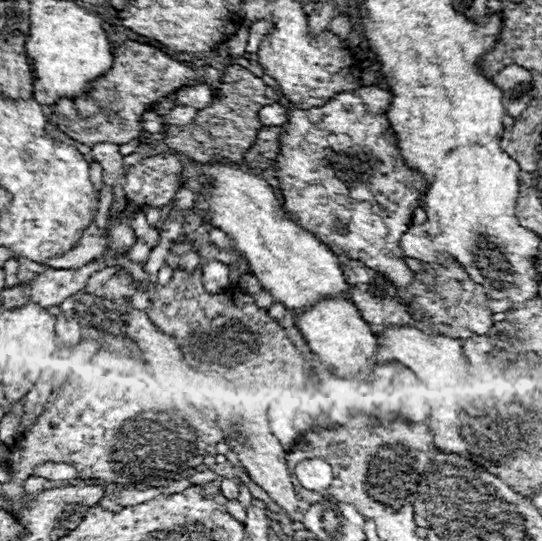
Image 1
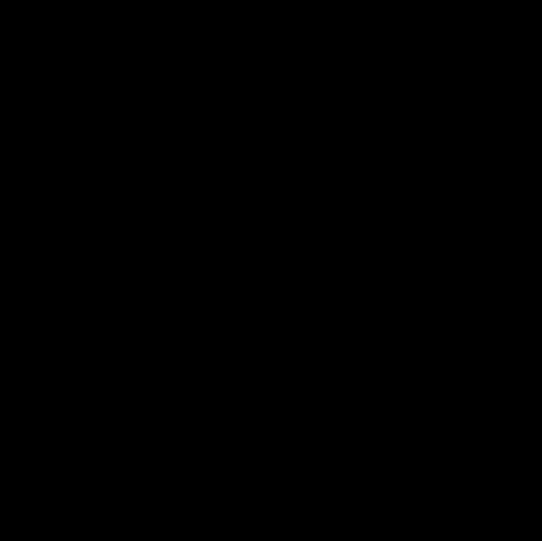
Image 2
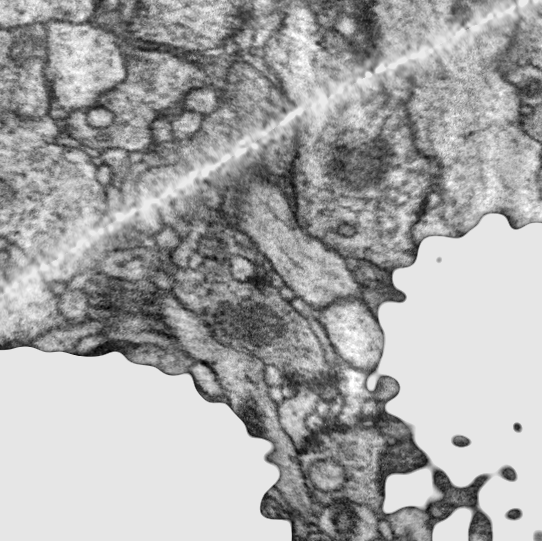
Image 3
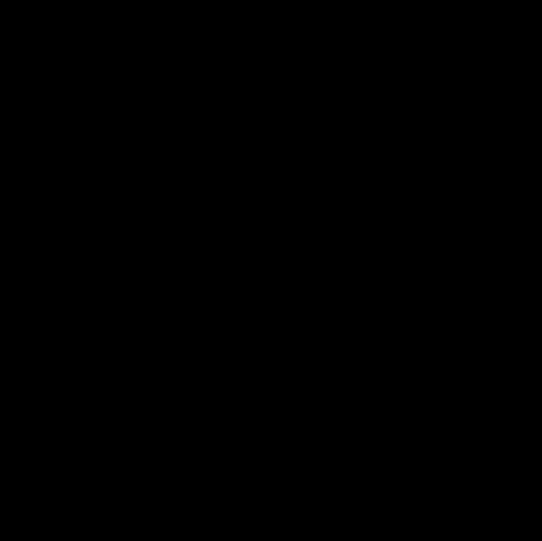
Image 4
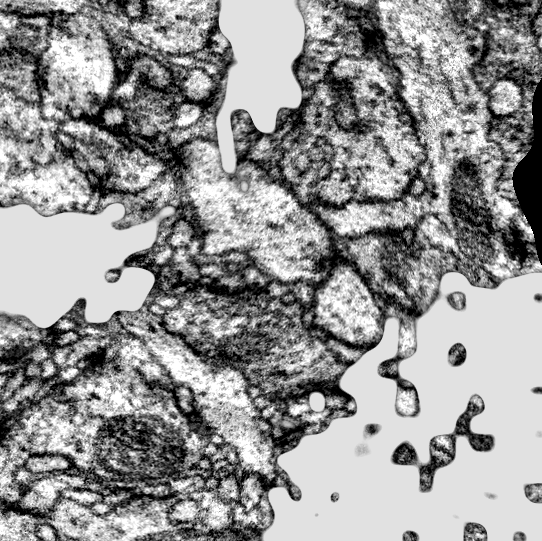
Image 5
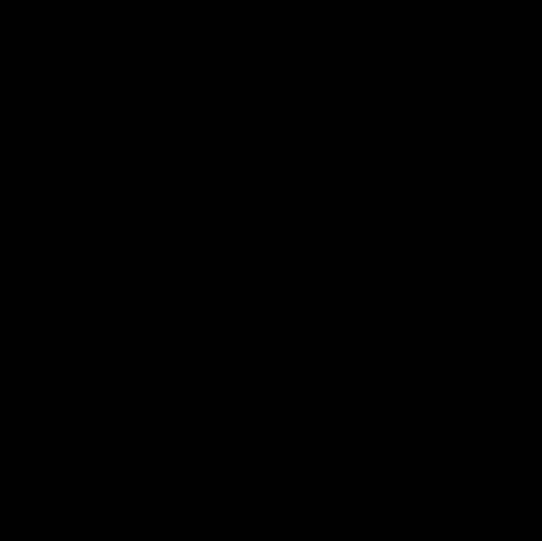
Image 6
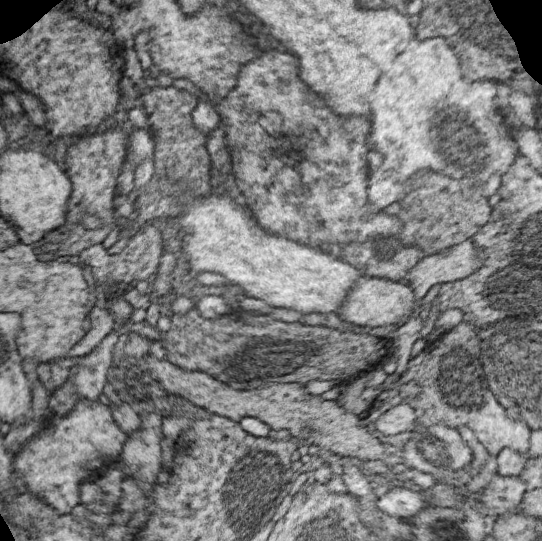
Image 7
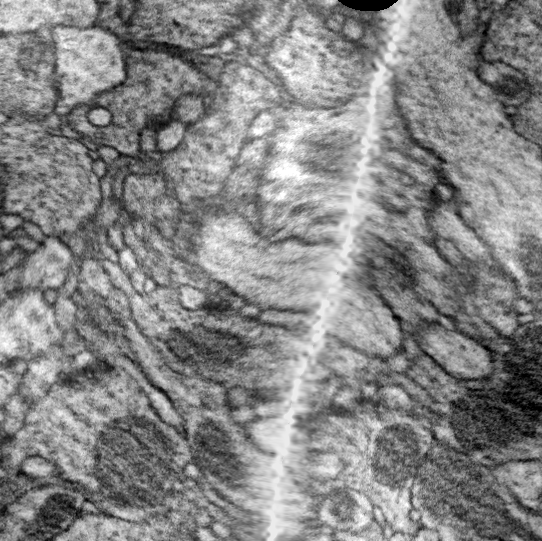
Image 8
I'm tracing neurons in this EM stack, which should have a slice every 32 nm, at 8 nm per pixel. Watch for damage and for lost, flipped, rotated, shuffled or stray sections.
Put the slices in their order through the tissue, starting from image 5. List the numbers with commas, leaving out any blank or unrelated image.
5, 7, 1, 3, 8

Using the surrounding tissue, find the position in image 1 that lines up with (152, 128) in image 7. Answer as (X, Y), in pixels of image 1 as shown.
(218, 91)

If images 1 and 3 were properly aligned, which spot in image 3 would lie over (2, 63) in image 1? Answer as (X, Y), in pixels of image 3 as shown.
(19, 85)

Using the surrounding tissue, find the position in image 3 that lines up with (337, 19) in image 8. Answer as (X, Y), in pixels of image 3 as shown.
(328, 14)

